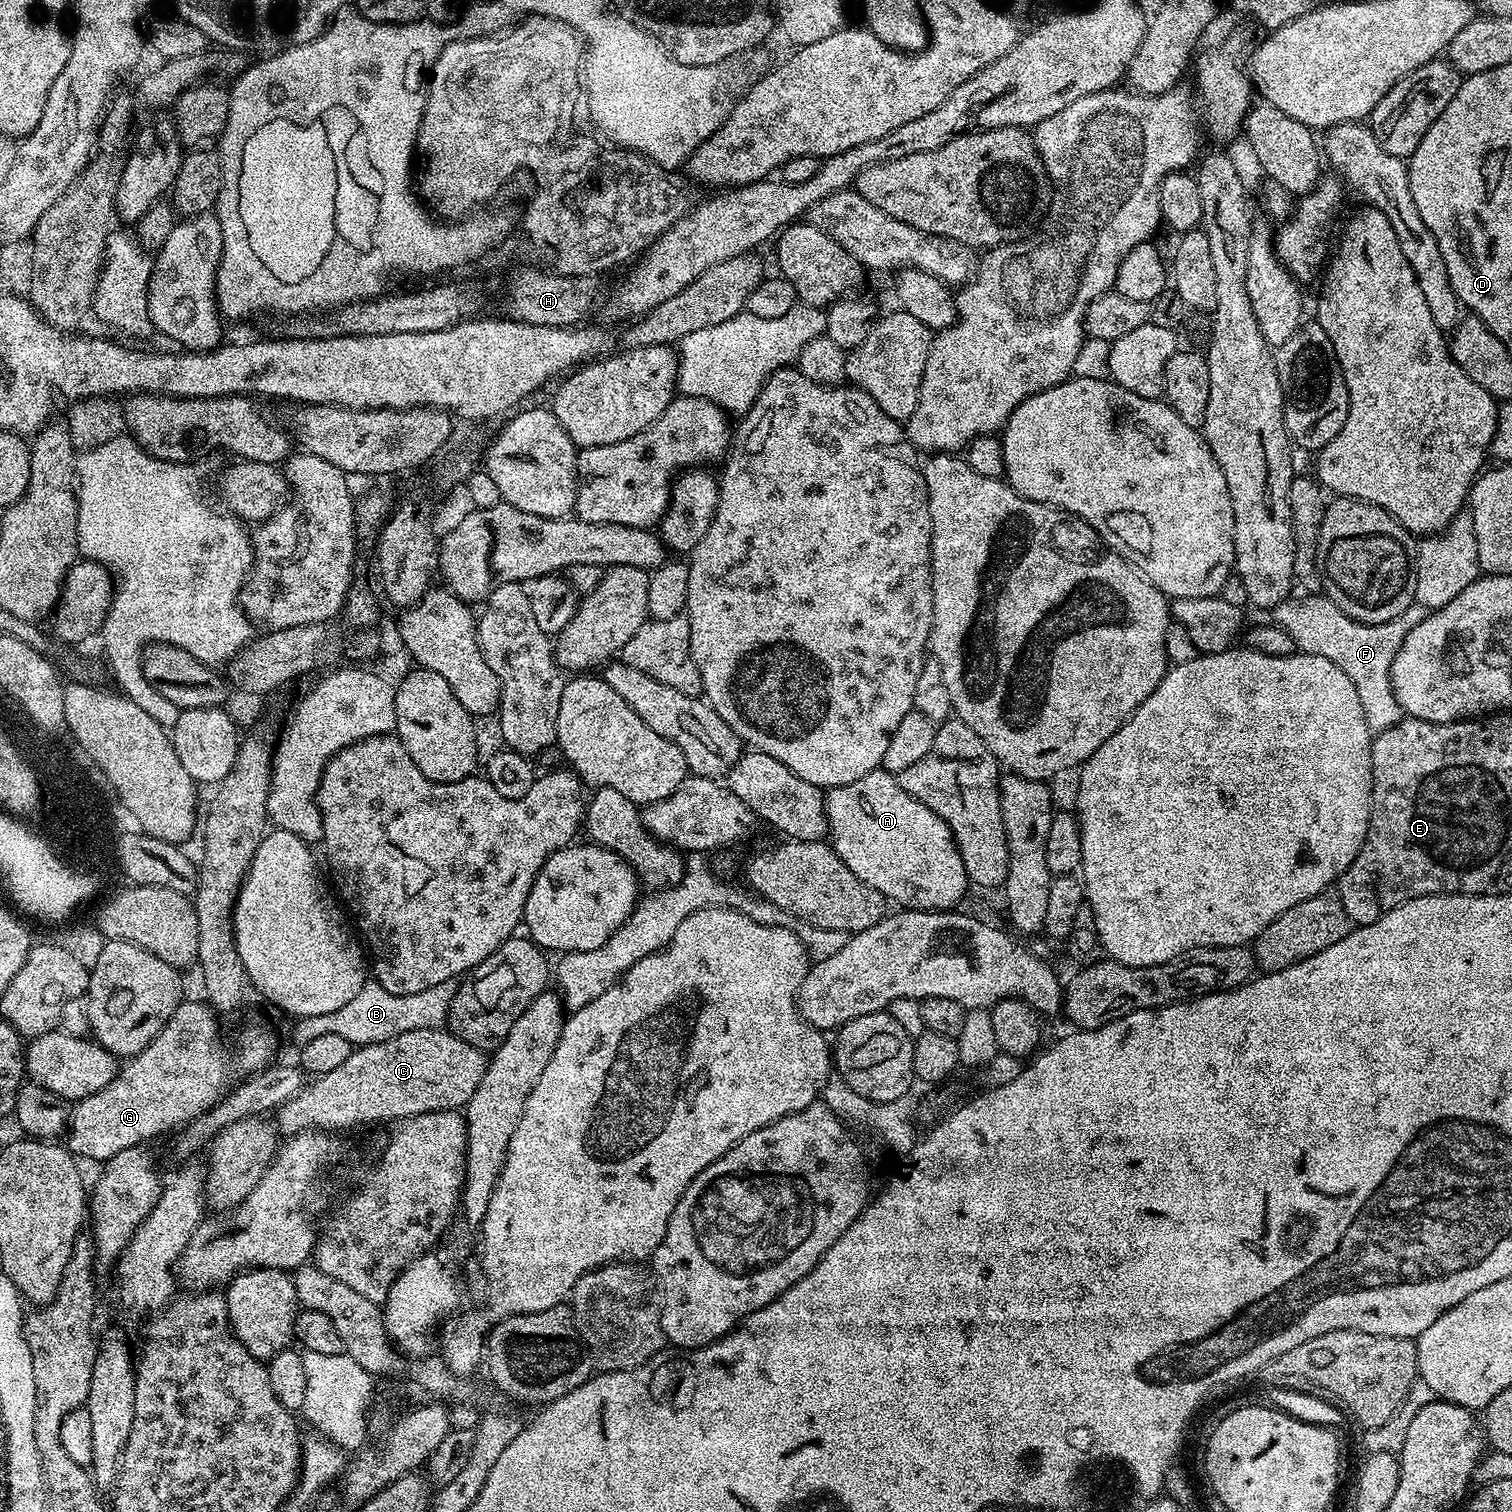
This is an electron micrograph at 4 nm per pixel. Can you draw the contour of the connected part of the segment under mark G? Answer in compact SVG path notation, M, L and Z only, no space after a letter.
M188 999L181 1002L157 1036L137 1056L131 1057L125 1063L128 1064L125 1068L123 1065L117 1071L110 1086L102 1086L98 1094L90 1094L90 1098L75 1101L66 1129L68 1151L80 1158L89 1156L92 1160L103 1162L114 1158L118 1150L147 1145L154 1136L170 1128L179 1129L189 1120L213 1108L226 1092L226 1056L218 1040L216 1019L217 1015L207 1003L199 1004L196 1000Z

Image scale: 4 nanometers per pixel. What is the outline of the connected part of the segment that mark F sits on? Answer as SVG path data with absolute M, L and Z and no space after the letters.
M1293 594L1288 599L1276 604L1270 610L1271 623L1281 628L1293 639L1295 647L1306 654L1314 654L1318 658L1327 658L1334 662L1354 682L1354 690L1358 690L1358 699L1362 701L1362 714L1366 714L1366 726L1373 734L1382 730L1390 730L1402 719L1402 709L1398 698L1392 689L1392 663L1410 630L1418 626L1428 617L1429 609L1423 608L1421 604L1413 602L1398 614L1398 618L1390 618L1390 622L1378 622L1377 624L1363 624L1354 618L1350 618L1340 609L1334 601L1323 594Z

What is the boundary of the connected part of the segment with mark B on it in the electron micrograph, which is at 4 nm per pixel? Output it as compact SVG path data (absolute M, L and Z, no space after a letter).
M374 978L365 979L362 990L331 1014L317 1016L301 1016L295 1021L296 1029L292 1036L297 1045L319 1038L321 1034L338 1034L346 1038L353 1046L386 1042L386 1038L394 1038L398 1034L406 1034L410 1030L434 1030L444 1028L448 1022L450 1006L454 1002L458 984L456 980L438 982L438 986L430 986L430 990L422 990L418 994L390 994Z

